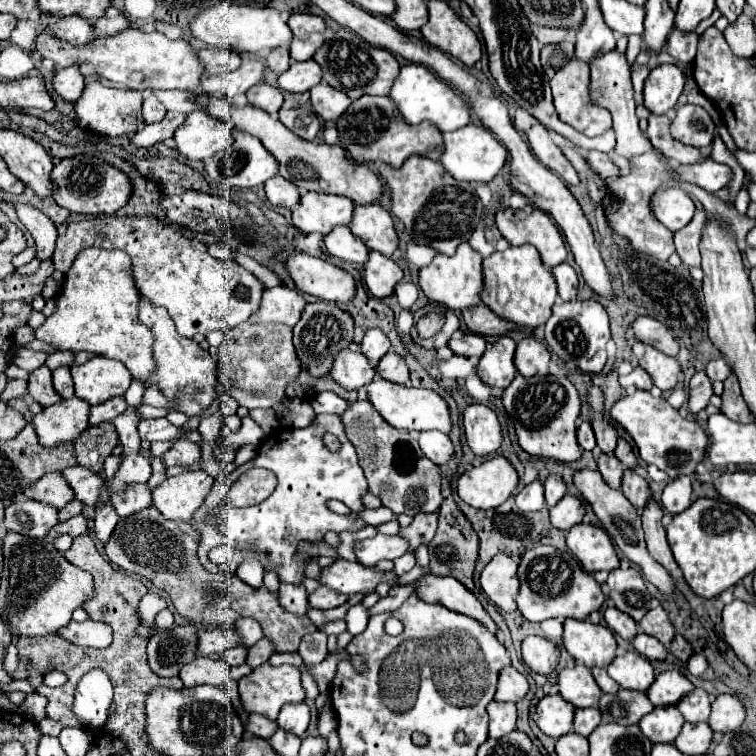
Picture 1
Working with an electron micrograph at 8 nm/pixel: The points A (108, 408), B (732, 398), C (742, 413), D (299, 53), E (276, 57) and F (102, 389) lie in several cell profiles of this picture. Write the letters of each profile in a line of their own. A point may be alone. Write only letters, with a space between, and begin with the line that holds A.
A
B C
D
E
F

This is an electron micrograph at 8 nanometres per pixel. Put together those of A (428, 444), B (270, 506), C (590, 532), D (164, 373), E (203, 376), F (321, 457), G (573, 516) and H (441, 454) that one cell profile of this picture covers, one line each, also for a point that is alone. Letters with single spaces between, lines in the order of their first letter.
A H
B F
C
D E
G

